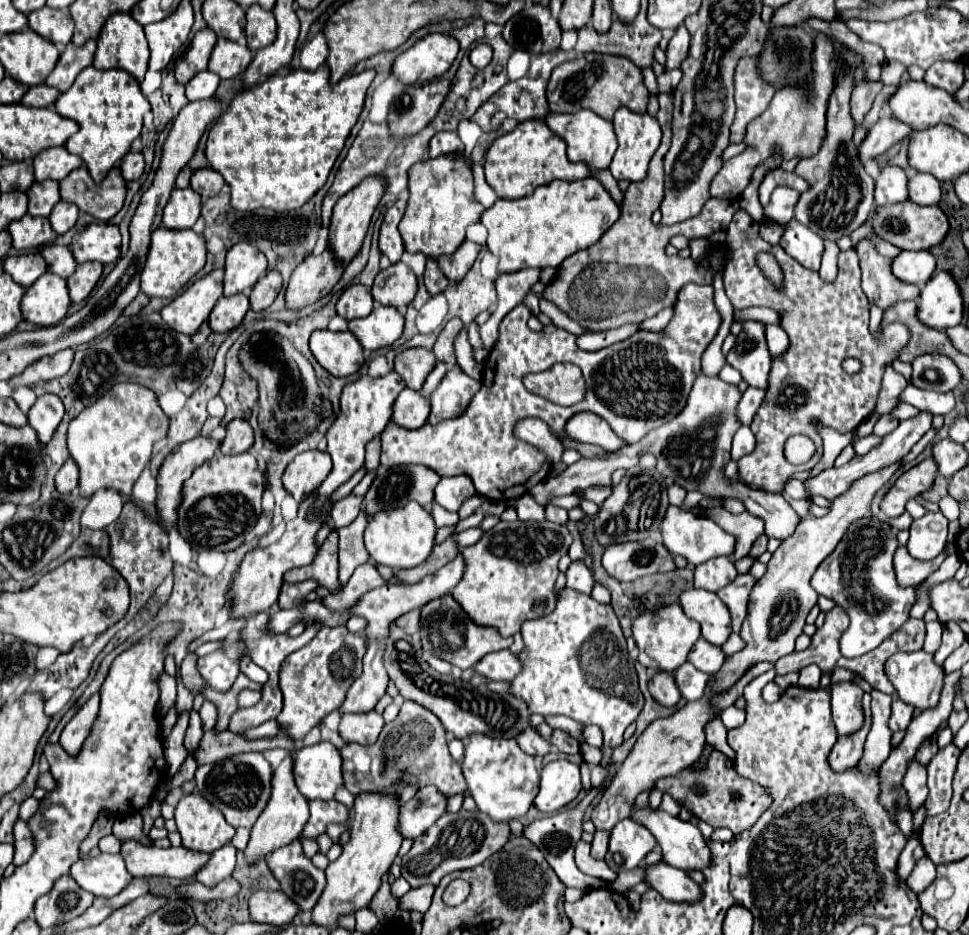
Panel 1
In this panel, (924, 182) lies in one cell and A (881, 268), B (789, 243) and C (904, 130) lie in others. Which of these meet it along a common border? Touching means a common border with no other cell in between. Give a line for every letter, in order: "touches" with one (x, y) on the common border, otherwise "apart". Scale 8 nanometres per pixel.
A: apart
B: apart
C: apart

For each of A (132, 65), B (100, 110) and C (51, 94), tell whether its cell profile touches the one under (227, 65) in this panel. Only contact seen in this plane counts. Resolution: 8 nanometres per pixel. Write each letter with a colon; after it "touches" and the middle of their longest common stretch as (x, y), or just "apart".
A: apart
B: apart
C: apart

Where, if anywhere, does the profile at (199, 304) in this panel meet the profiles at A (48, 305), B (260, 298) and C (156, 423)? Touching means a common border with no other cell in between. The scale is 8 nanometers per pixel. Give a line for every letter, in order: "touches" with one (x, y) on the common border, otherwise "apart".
A: apart
B: apart
C: apart

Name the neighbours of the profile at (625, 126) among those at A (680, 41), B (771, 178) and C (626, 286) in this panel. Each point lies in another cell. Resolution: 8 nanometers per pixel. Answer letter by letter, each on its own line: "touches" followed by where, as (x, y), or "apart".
A: apart
B: apart
C: touches (652, 155)

